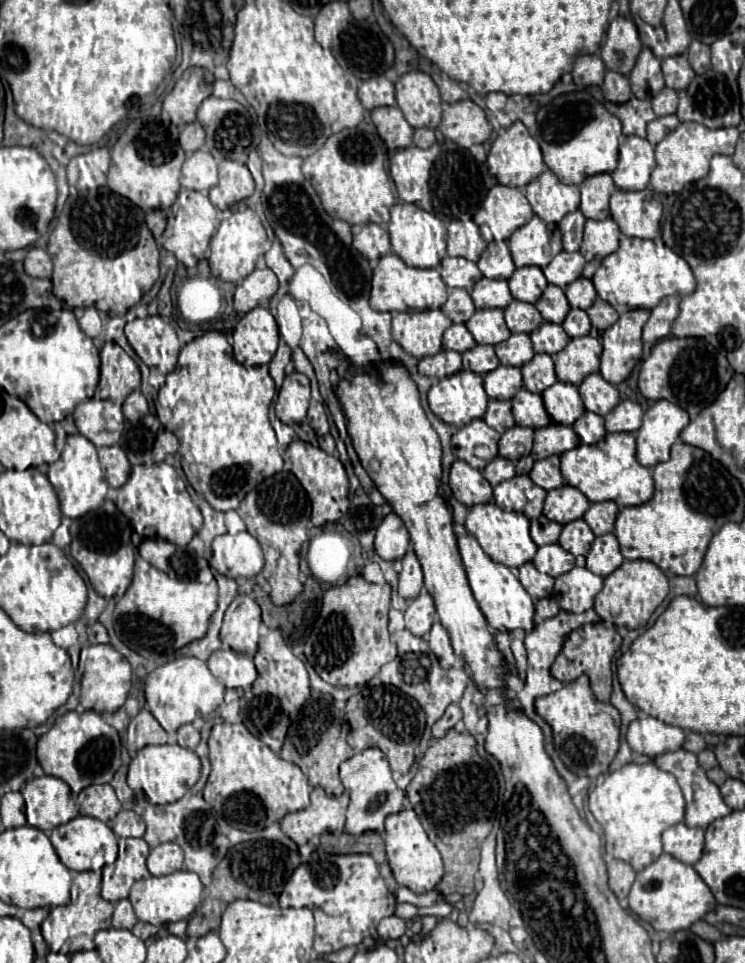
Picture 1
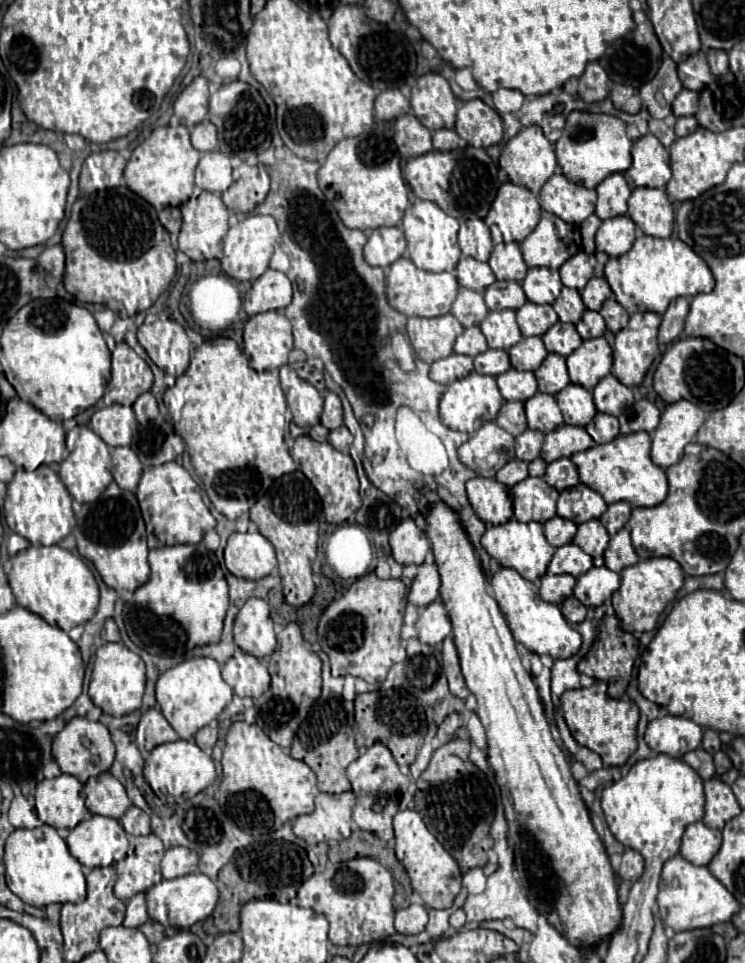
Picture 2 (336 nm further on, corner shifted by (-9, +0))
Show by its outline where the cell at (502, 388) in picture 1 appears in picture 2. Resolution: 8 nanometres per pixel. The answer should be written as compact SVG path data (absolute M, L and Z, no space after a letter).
M508 369L506 373L496 377L498 389L506 401L528 401L536 391L536 377L532 371Z

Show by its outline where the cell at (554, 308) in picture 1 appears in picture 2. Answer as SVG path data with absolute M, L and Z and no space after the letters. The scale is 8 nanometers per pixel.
M562 287L562 293L552 303L552 307L562 323L578 323L582 319L582 313L586 311L586 307L580 299L580 293L570 287Z

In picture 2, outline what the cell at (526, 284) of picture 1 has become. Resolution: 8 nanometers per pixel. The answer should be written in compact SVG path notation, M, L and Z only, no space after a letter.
M528 269L522 289L532 303L552 303L562 289L556 269Z

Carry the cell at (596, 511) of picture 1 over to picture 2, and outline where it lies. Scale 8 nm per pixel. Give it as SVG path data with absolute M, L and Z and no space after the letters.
M618 501L618 503L608 505L608 509L602 513L600 521L602 521L602 525L606 527L606 531L608 531L610 535L614 535L614 533L618 533L618 531L628 523L630 511L632 511L632 509L630 509L630 505L628 505L626 501Z

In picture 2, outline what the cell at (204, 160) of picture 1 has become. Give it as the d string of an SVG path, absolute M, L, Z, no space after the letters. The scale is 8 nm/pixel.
M222 151L202 153L194 175L196 187L212 193L224 193L232 183L232 165Z

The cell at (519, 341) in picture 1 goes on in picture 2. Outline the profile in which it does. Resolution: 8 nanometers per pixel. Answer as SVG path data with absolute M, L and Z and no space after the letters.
M524 337L514 347L508 349L510 363L518 371L534 371L544 361L548 351L544 349L544 343L540 337Z

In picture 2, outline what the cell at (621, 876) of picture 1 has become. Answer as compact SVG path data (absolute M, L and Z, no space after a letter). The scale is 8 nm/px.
M626 849L624 855L622 855L622 863L620 863L620 869L618 869L618 877L624 879L624 881L638 881L640 875L644 871L644 859L638 851L632 851L632 849Z

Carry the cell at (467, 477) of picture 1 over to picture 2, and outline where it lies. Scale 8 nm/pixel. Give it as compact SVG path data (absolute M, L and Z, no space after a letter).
M472 477L466 483L466 491L474 513L484 523L500 525L512 519L512 501L506 485L498 483L496 479Z

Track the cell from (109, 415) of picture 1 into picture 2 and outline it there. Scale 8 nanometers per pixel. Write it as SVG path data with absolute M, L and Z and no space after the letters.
M108 405L98 409L90 419L90 429L102 437L102 441L110 447L130 445L132 435L138 427L132 407L124 405Z

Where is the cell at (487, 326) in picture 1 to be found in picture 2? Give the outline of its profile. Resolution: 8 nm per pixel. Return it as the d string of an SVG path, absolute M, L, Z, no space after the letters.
M504 309L498 313L490 311L488 317L480 323L480 329L488 341L488 347L492 349L510 349L522 339L516 323L516 312L512 309Z

